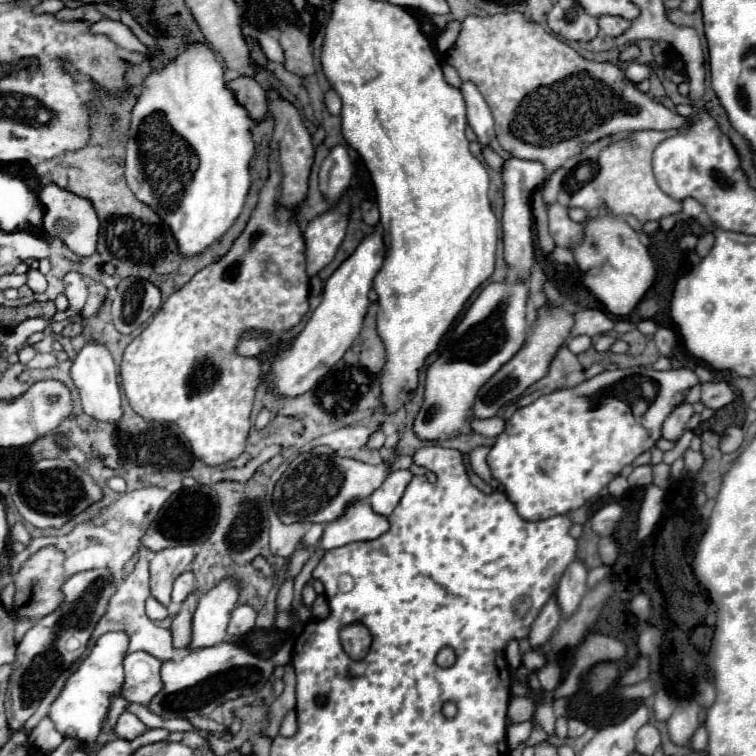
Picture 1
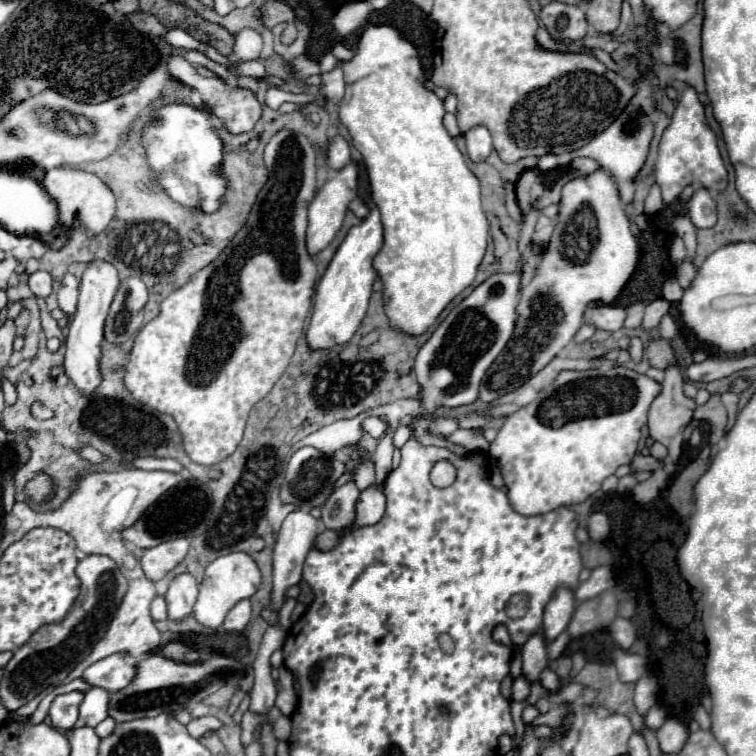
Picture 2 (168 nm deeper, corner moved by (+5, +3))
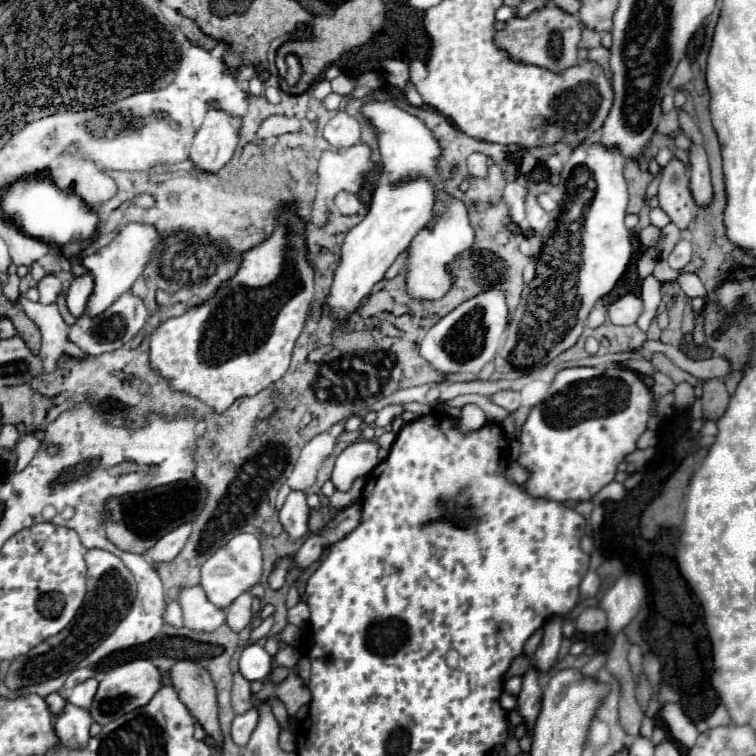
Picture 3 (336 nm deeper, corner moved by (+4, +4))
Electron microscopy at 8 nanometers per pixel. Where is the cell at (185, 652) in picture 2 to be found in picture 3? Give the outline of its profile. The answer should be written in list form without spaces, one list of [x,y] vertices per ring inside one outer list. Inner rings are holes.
[[[175,661],[169,667],[171,683],[179,693],[179,699],[185,703],[189,713],[203,725],[203,729],[221,743],[221,731],[217,721],[217,699],[211,675],[205,667],[199,667],[197,661]]]

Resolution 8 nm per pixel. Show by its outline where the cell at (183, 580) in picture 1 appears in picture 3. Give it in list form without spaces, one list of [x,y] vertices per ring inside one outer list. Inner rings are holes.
[[[199,585],[183,587],[177,603],[183,609],[183,625],[193,631],[213,631],[225,623],[225,611],[211,605]]]

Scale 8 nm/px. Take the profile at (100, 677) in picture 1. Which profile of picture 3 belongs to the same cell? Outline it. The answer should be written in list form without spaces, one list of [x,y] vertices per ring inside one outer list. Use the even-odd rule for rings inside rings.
[[[51,693],[47,699],[47,705],[49,705],[49,711],[53,713],[53,715],[59,715],[59,713],[63,713],[63,705],[67,705],[67,701],[59,695],[59,693]]]

